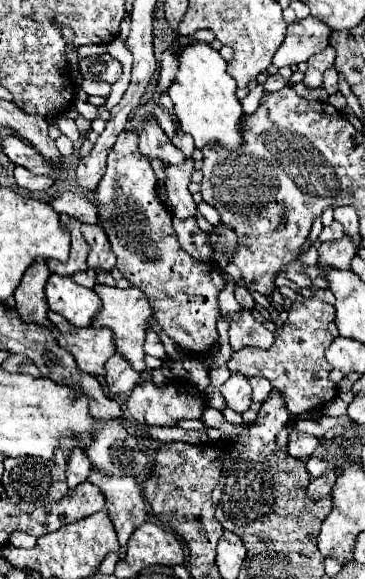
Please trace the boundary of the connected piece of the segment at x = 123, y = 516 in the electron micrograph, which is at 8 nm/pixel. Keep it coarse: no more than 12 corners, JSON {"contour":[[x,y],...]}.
{"contour":[[94,469],[88,481],[106,495],[106,509],[120,541],[148,523],[142,487],[134,477],[104,477]]}

